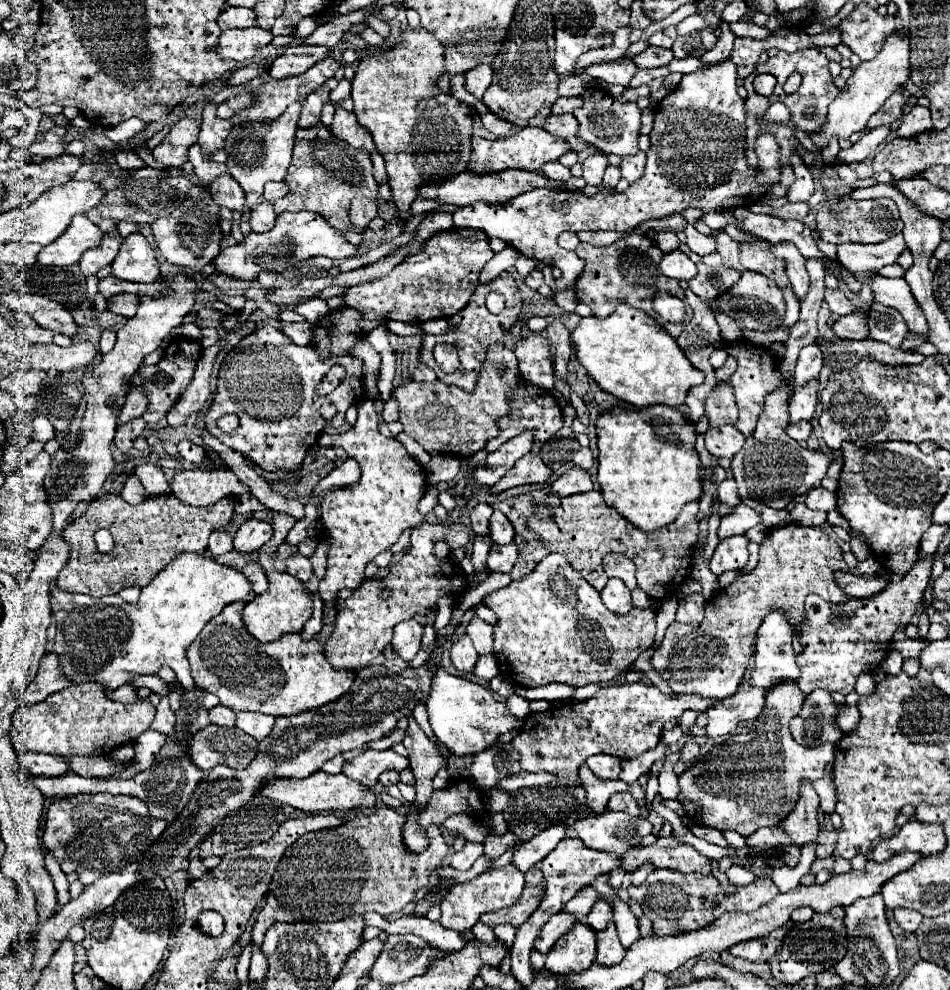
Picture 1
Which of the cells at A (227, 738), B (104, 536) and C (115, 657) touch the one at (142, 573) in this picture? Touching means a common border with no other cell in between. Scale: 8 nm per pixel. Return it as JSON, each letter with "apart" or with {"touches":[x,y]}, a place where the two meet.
{"A":"apart","B":{"touches":[95,544]},"C":{"touches":[83,593]}}

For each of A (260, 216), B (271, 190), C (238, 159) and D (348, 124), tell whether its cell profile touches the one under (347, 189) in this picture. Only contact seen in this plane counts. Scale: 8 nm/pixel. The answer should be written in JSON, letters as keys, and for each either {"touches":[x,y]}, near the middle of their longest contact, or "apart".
{"A":{"touches":[273,208]},"B":{"touches":[285,194]},"C":{"touches":[291,154]},"D":{"touches":[347,142]}}

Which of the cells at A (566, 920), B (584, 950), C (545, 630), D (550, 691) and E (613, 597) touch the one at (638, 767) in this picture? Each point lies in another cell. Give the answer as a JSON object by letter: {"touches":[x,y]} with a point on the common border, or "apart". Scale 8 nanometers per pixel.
{"A":"apart","B":"apart","C":"apart","D":"apart","E":"apart"}

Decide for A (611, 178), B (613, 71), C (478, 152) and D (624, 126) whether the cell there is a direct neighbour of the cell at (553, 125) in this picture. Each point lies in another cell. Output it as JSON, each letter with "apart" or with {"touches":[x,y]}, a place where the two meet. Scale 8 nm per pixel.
{"A":"apart","B":"apart","C":{"touches":[547,131]},"D":{"touches":[577,122]}}

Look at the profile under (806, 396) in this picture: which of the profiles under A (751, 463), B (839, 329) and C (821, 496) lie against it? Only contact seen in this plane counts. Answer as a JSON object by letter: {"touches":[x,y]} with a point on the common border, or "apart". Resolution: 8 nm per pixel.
{"A":{"touches":[788,411]},"B":"apart","C":"apart"}

